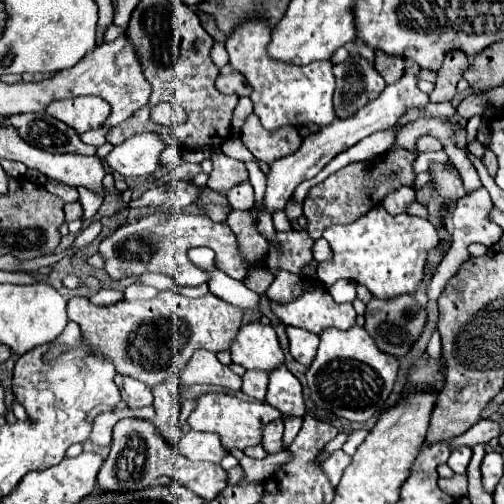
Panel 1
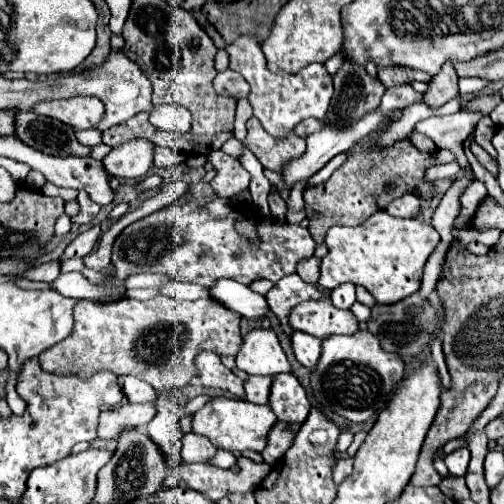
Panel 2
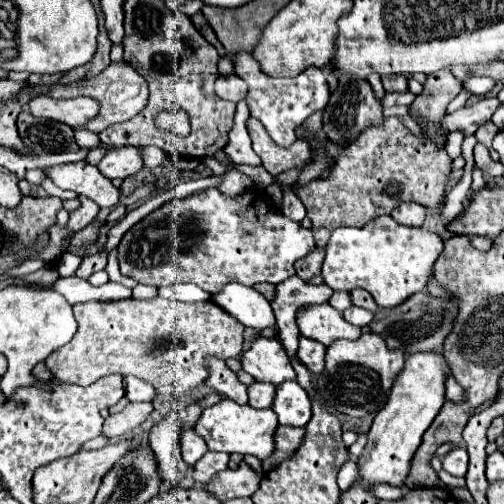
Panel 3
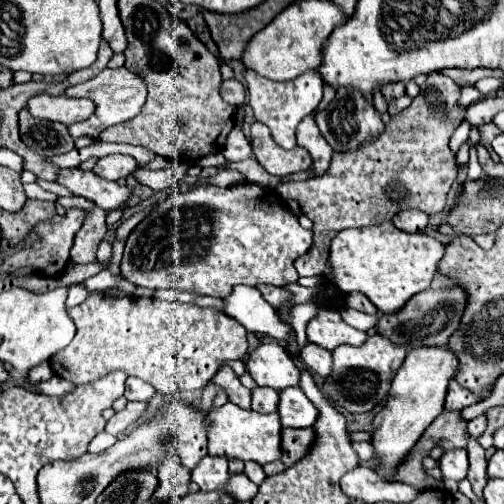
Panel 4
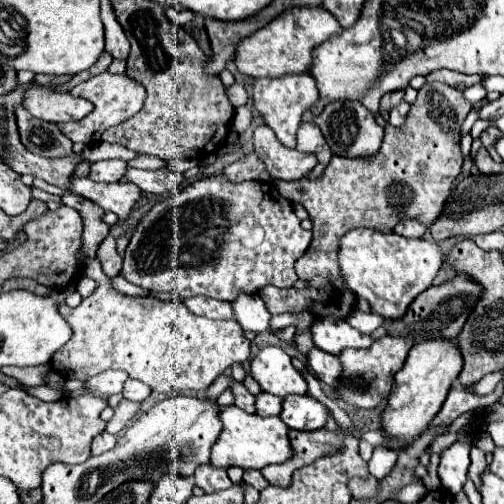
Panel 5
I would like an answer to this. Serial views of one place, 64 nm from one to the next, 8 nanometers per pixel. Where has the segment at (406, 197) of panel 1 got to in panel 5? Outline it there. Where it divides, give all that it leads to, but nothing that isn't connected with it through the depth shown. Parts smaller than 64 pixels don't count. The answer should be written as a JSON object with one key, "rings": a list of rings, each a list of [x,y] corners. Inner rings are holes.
{"rings":[[[404,220],[394,228],[394,232],[406,238],[422,238],[426,234],[426,226],[416,220]]]}

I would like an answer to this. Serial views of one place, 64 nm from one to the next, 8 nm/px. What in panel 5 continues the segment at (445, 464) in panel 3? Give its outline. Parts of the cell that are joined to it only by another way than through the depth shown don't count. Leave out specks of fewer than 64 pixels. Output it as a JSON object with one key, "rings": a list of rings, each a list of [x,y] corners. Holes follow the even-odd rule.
{"rings":[[[458,440],[440,454],[438,476],[442,480],[442,486],[450,494],[458,494],[468,478],[466,474],[470,466],[470,450],[472,450],[472,442]]]}

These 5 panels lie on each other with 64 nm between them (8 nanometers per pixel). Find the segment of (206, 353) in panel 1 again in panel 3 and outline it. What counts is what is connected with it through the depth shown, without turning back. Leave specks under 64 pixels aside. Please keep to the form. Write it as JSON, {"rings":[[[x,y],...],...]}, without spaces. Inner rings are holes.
{"rings":[[[214,358],[208,360],[208,370],[210,370],[210,376],[208,380],[204,382],[208,388],[220,392],[222,396],[238,402],[238,404],[248,404],[248,392],[246,392],[246,386],[238,380],[236,372],[232,372],[224,360],[220,358]]]}

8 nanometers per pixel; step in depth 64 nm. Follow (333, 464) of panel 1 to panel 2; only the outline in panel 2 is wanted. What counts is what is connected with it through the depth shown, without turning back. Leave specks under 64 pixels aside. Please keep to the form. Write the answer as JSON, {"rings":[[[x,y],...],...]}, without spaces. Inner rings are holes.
{"rings":[[[338,458],[332,470],[334,470],[334,482],[338,486],[342,480],[346,480],[352,474],[352,458]]]}

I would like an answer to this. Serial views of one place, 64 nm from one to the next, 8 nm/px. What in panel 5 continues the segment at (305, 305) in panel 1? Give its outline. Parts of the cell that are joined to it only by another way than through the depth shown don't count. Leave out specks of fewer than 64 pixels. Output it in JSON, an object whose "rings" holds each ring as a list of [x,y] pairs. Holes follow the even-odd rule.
{"rings":[[[322,320],[312,326],[312,338],[314,344],[334,356],[340,356],[342,350],[346,348],[370,348],[372,346],[372,336],[366,336],[352,328],[344,320]]]}

